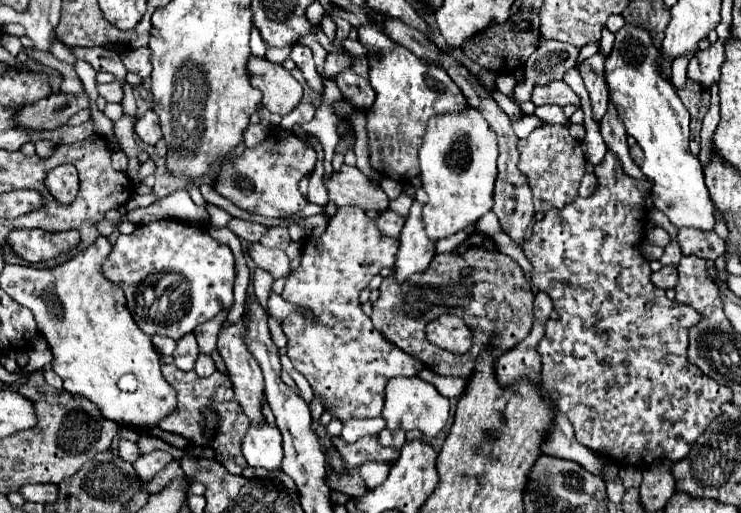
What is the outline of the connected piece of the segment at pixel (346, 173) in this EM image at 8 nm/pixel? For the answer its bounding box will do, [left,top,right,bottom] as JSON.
[323,165,389,211]

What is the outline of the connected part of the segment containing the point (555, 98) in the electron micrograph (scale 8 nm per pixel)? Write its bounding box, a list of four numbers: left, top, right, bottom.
[531,81,579,107]

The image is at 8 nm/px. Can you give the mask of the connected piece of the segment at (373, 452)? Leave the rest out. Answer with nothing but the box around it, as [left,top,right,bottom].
[333,437,399,471]

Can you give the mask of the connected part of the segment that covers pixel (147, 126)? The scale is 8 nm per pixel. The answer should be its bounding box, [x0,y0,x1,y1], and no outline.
[135,111,163,145]

